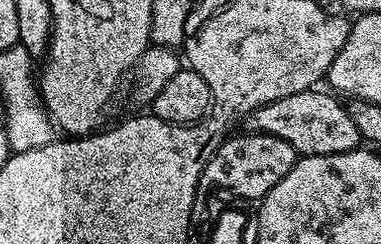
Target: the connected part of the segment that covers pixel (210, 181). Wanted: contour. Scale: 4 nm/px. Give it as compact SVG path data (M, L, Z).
M257 133L245 134L231 134L219 145L202 171L200 183L203 188L219 187L220 190L231 191L242 199L261 201L273 187L280 185L280 181L284 181L284 177L288 177L288 173L300 156L292 149L292 145L288 145L288 141L280 137Z

